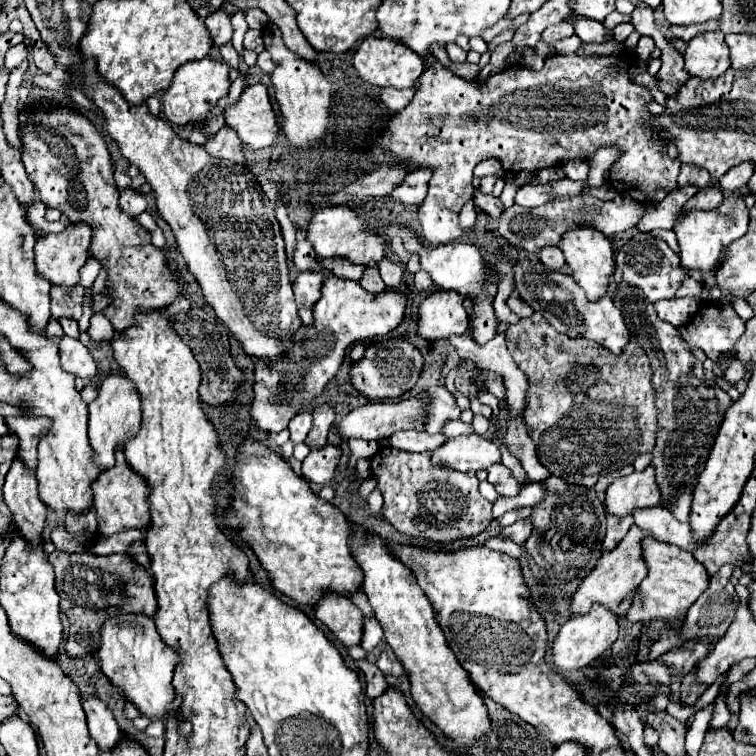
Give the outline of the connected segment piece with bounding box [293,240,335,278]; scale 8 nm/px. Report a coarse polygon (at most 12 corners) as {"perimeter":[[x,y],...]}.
{"perimeter":[[307,240],[297,242],[293,264],[297,270],[335,276],[319,262]]}

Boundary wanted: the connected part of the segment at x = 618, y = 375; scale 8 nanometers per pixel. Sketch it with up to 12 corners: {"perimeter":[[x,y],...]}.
{"perimeter":[[543,316],[505,340],[539,462],[569,484],[651,452],[647,354]]}

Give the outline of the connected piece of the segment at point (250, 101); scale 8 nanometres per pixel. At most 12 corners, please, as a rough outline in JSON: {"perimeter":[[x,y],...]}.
{"perimeter":[[265,84],[243,90],[225,122],[251,148],[277,140]]}

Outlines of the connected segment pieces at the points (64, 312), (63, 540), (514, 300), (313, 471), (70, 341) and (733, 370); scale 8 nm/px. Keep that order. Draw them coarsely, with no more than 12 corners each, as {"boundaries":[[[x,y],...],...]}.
{"boundaries":[[[51,288],[51,316],[79,320],[85,288]],[[57,526],[51,532],[55,548],[65,552],[83,552],[85,546]],[[515,284],[507,306],[519,318],[531,318],[533,308],[519,296]],[[335,444],[311,450],[303,478],[327,484],[343,448]],[[63,336],[61,366],[83,380],[97,374],[81,340]],[[731,362],[725,378],[729,384],[735,384],[743,378],[743,364]]]}

